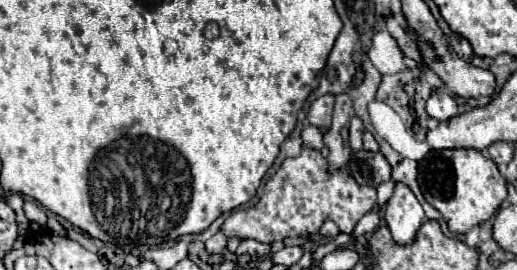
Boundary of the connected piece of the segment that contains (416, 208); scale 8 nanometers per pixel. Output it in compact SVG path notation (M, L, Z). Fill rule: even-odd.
M402 182L396 184L394 194L386 204L384 220L392 232L392 238L398 244L414 242L416 232L424 222L424 210L422 210L420 202L416 200L414 192L406 184L402 184Z

